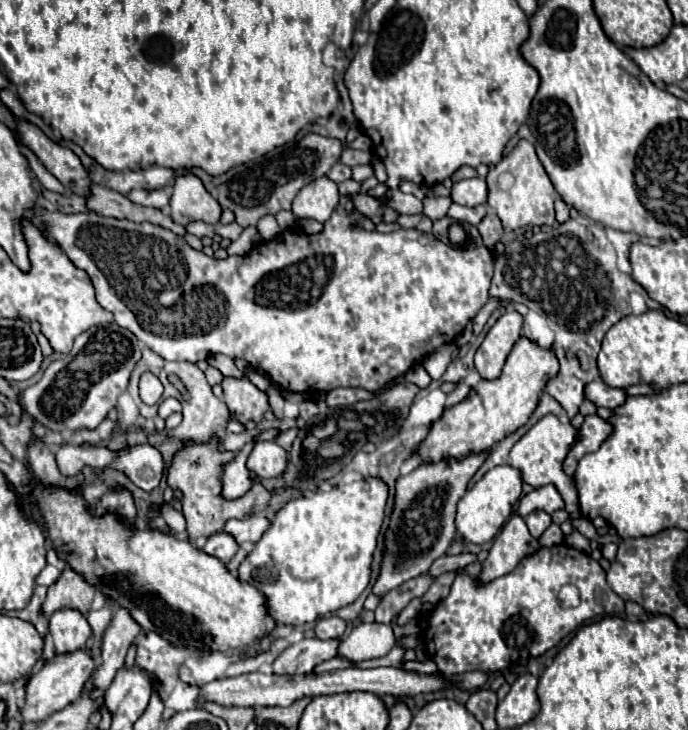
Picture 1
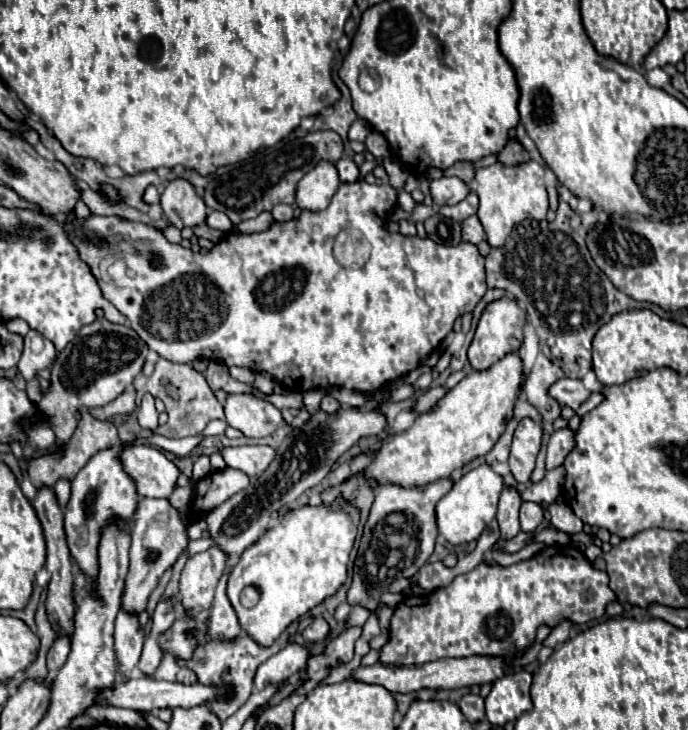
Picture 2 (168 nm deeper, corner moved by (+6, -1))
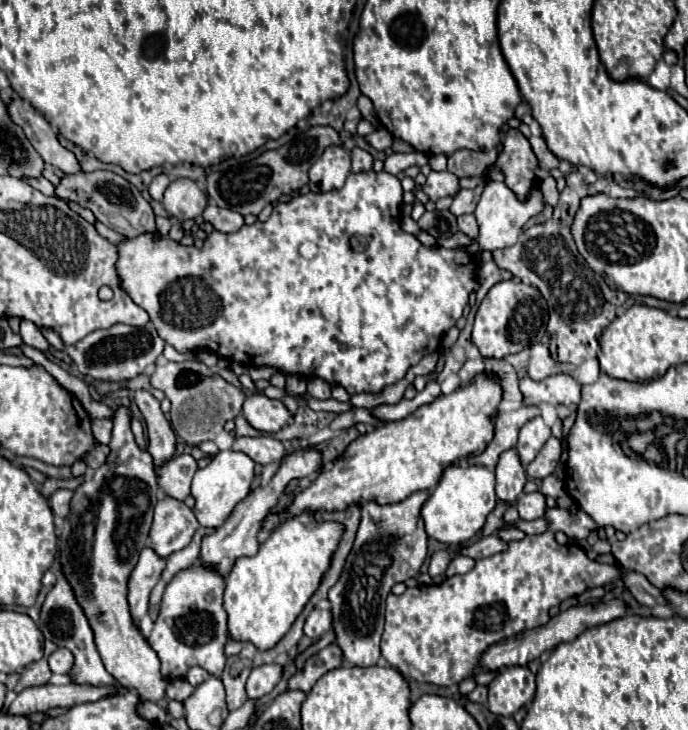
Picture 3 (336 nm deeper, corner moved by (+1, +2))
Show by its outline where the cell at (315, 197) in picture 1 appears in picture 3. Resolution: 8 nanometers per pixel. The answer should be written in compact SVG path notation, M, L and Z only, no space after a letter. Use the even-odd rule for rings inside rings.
M339 145L327 147L309 169L309 187L315 193L341 189L349 173L351 173L351 153Z

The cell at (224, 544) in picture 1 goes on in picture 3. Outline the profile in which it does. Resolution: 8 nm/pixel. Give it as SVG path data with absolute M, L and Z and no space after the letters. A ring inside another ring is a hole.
M201 561L177 573L167 585L161 599L159 617L155 619L149 635L151 647L159 653L161 673L165 679L181 679L193 665L203 667L215 677L221 675L225 667L223 647L229 639L227 615L223 609L223 589L225 579L217 571L205 569Z

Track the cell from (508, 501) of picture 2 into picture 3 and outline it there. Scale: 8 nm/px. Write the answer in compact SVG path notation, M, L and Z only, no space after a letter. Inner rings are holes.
M515 449L503 451L499 455L495 473L497 473L497 483L495 483L497 497L501 501L515 503L517 497L521 495L521 491L523 491L525 481L527 481L525 467L523 467L523 463L521 463L521 459L519 459Z

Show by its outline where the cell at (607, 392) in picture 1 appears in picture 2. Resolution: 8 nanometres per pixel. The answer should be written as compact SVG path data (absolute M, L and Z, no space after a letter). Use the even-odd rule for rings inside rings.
M562 378L550 388L550 396L556 398L562 406L570 406L570 408L578 410L578 406L590 398L590 390L584 388L582 380Z

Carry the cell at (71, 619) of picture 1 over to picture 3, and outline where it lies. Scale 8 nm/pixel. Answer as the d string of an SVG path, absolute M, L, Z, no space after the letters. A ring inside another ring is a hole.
M57 649L49 657L49 667L53 673L69 673L73 667L73 653L69 649Z

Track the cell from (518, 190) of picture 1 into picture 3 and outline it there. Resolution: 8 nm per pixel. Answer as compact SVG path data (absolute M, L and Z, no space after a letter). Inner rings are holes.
M503 181L487 183L485 189L483 189L483 195L477 203L477 209L475 209L475 217L477 217L477 223L479 223L477 243L479 243L481 251L495 251L495 249L511 247L513 243L517 243L517 237L519 237L523 225L533 215L537 215L541 209L543 209L543 195L541 195L539 189L531 189L531 199L521 203L515 197L515 193Z

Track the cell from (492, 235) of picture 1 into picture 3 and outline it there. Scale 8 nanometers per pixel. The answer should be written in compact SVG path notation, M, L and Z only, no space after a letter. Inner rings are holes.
M461 215L461 217L457 217L457 225L459 225L459 229L465 233L465 235L469 235L471 239L477 239L477 221L475 221L475 215Z

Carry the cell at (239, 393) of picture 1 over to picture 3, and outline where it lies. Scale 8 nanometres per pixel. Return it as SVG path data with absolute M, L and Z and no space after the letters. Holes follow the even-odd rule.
M249 395L243 405L245 419L263 433L277 433L289 421L289 411L279 399L269 399L265 395Z

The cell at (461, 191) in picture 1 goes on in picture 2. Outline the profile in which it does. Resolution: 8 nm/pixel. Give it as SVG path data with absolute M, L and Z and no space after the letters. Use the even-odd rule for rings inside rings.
M438 178L430 182L430 192L438 206L446 206L462 202L470 194L470 188L460 178Z

